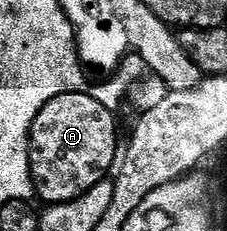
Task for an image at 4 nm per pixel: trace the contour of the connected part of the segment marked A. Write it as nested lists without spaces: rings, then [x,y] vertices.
[[[70,92],[48,101],[30,130],[29,167],[35,196],[45,204],[67,203],[83,196],[109,176],[120,144],[116,115],[90,95]]]

